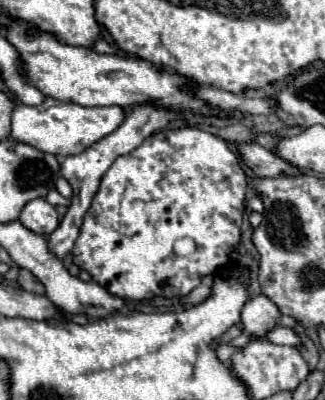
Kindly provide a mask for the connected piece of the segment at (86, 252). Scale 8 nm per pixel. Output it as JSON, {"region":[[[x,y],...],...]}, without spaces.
{"region":[[[195,127],[153,133],[129,155],[117,157],[101,177],[99,191],[93,197],[73,247],[73,263],[121,299],[149,301],[153,297],[185,297],[205,275],[229,263],[233,249],[241,241],[245,191],[247,177],[241,161],[219,135]]]}

